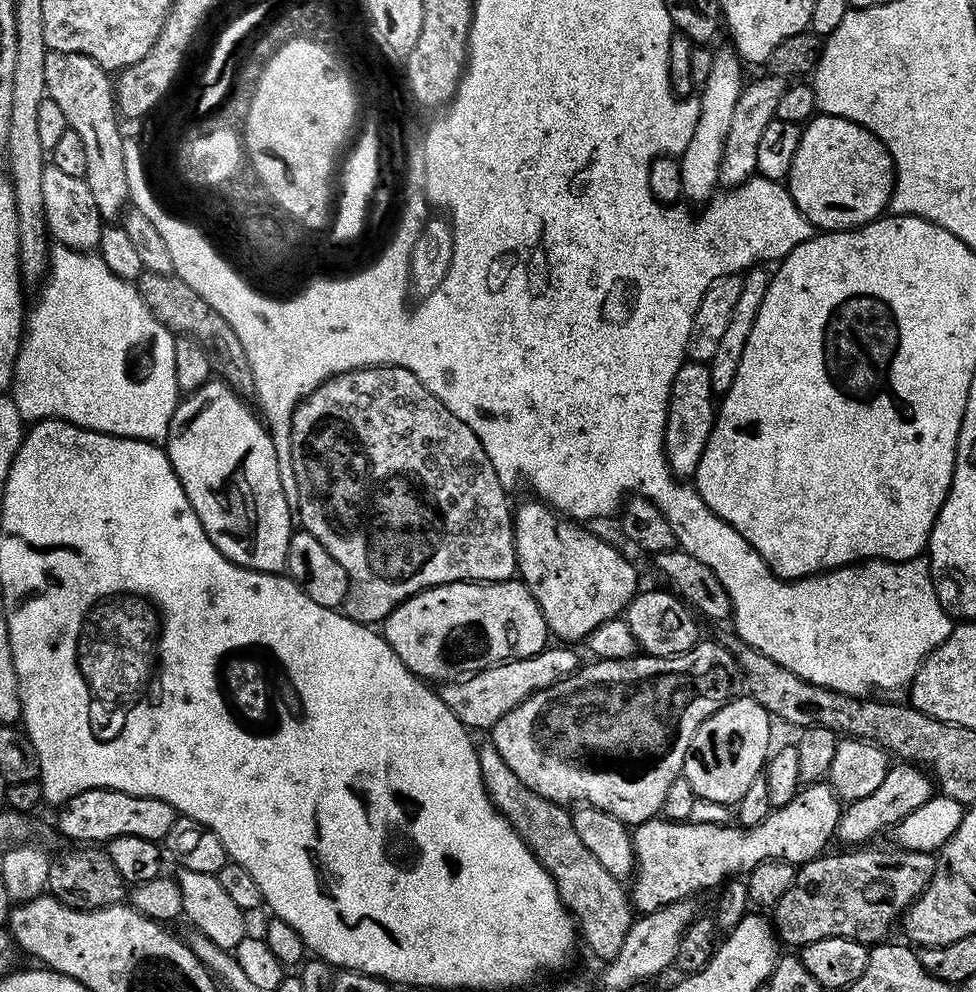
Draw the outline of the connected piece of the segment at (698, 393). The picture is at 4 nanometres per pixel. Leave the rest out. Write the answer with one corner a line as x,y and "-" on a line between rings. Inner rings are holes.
685,362
682,370
678,370
678,378
674,378
674,386
670,394
668,421
666,422
666,454
668,465
680,478
695,477
698,466
702,462
702,454
706,454
706,446
710,442
710,434
714,434
718,397
712,381
712,370
704,362

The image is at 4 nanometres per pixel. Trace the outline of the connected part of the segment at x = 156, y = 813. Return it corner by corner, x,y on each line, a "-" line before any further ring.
105,788
78,794
60,812
60,832
68,840
77,840
80,846
106,846
114,838
146,838
157,842
167,841
174,830
178,814
174,806
154,798
138,798

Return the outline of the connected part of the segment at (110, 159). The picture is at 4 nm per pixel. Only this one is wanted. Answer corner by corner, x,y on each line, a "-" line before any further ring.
49,52
46,58
47,99
58,102
66,114
68,127
86,146
86,174
90,195
98,205
98,214
106,222
116,222
129,211
132,195
126,178
125,133
120,133
121,117
116,106
114,80
98,62
82,54

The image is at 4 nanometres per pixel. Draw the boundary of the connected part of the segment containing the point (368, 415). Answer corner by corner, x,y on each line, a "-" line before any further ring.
381,366
378,368
359,368
341,376
327,380
318,390
311,392
296,408
292,423
294,438
294,474
298,474
298,494
300,510
298,520
303,531
314,534
348,575
348,597
342,609
344,615
356,624
369,626
383,625
388,615
400,604
405,604
411,596
427,592
429,588
441,588
447,584
466,584
483,582
485,584
505,584
517,575
516,567
516,529
514,527
514,508
508,505
509,489
502,486
498,478
498,470
494,470
494,462
486,454
482,442
478,442
478,434
466,426
455,416
445,404
410,370

